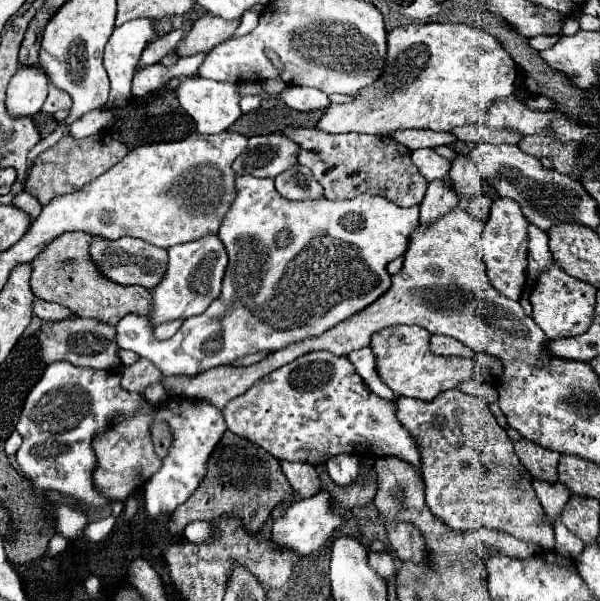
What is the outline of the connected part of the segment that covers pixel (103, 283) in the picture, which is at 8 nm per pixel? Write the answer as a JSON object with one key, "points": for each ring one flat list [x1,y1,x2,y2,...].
{"points":[[82,232,62,234,52,240,32,262,32,292,36,298,44,302,58,302,70,306,70,310,80,318,96,318,106,324,116,326,126,314,148,316,152,308,150,292,142,286,120,286,110,284,110,280,102,280,94,264,90,264,86,252,92,236]]}

